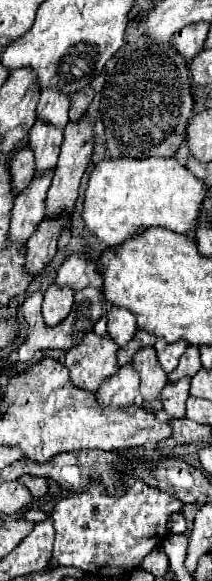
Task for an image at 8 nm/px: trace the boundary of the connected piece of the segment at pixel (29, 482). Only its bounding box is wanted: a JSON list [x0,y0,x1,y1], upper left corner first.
[21,477,49,499]

